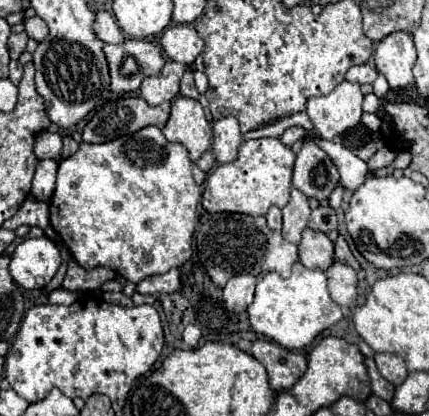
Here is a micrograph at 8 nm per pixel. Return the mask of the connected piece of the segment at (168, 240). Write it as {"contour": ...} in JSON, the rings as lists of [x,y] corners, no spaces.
{"contour":[[[143,127],[135,135],[109,143],[81,143],[75,155],[59,163],[57,187],[49,201],[51,227],[83,269],[109,267],[131,283],[139,283],[151,275],[163,275],[191,257],[197,203],[203,193],[191,175],[191,167],[187,149],[179,143],[169,143],[159,127]]]}

